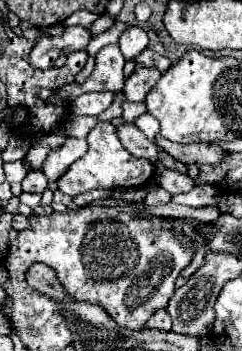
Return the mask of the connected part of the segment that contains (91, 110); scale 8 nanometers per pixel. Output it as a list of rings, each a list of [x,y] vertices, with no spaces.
[[[112,92],[82,94],[72,102],[72,112],[78,116],[98,116],[100,112],[104,112],[110,106],[112,98],[114,98]]]

